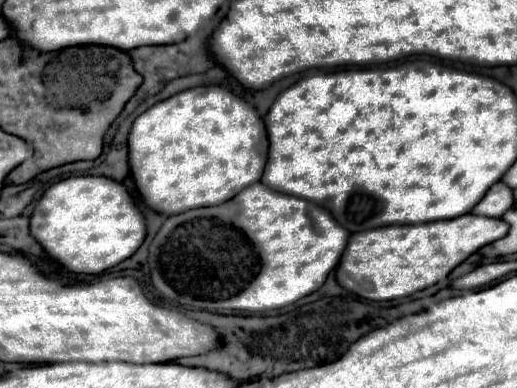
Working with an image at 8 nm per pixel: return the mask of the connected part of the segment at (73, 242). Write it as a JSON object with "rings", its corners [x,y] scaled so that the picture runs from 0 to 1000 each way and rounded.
{"rings":[[[135,454],[77,505],[58,557],[58,603],[132,701],[193,706],[271,639],[282,572],[236,474],[201,454]]]}

